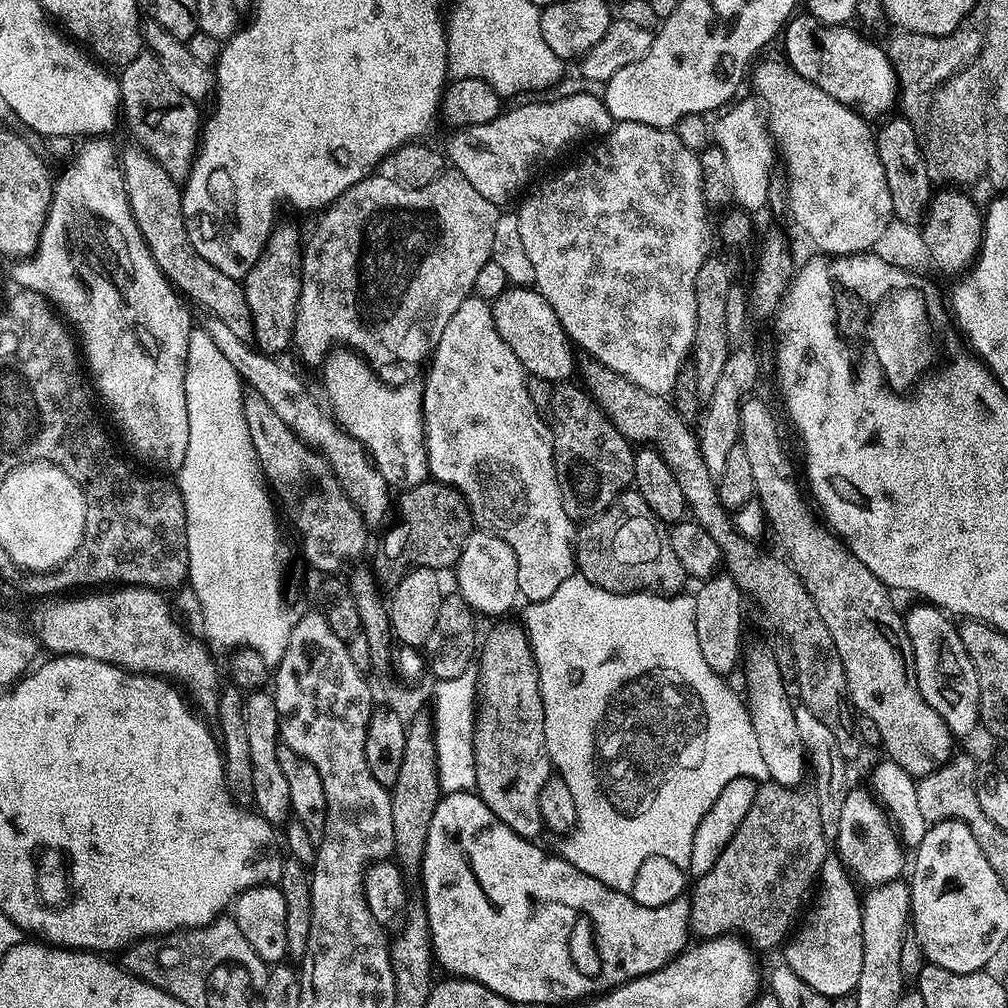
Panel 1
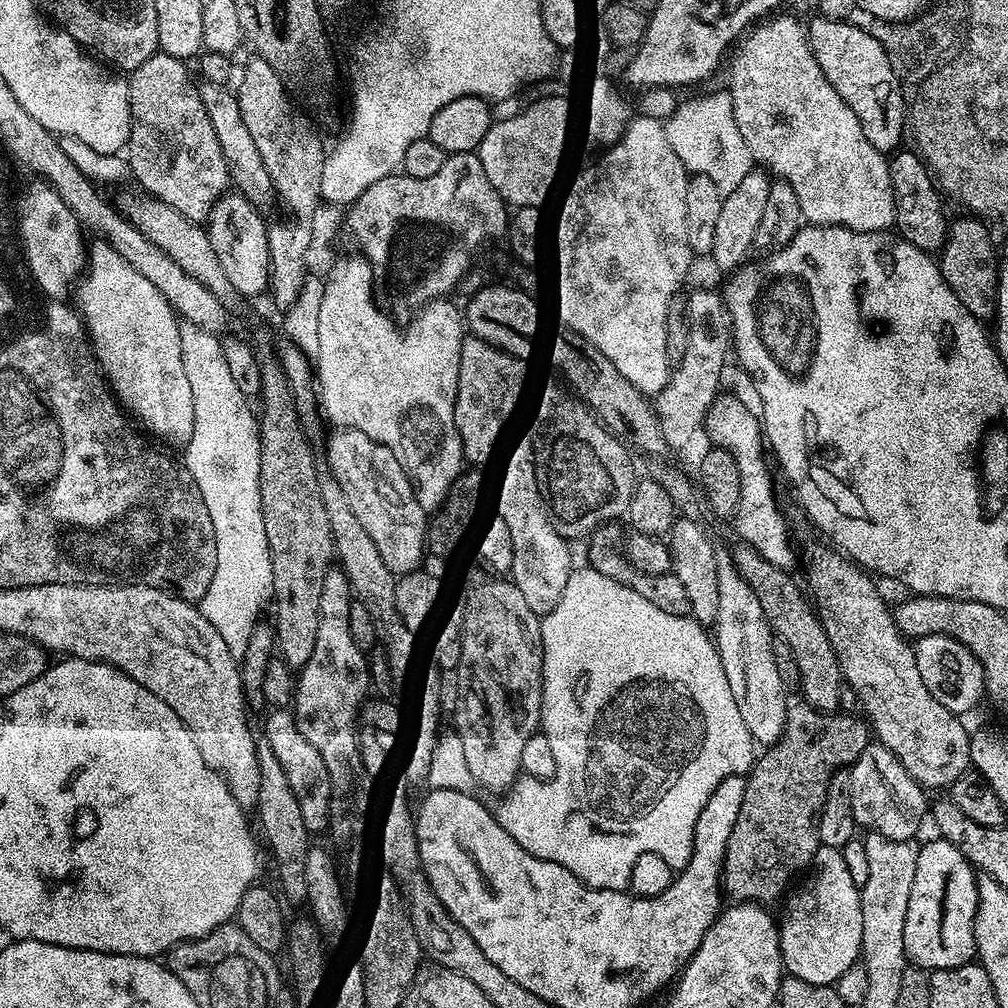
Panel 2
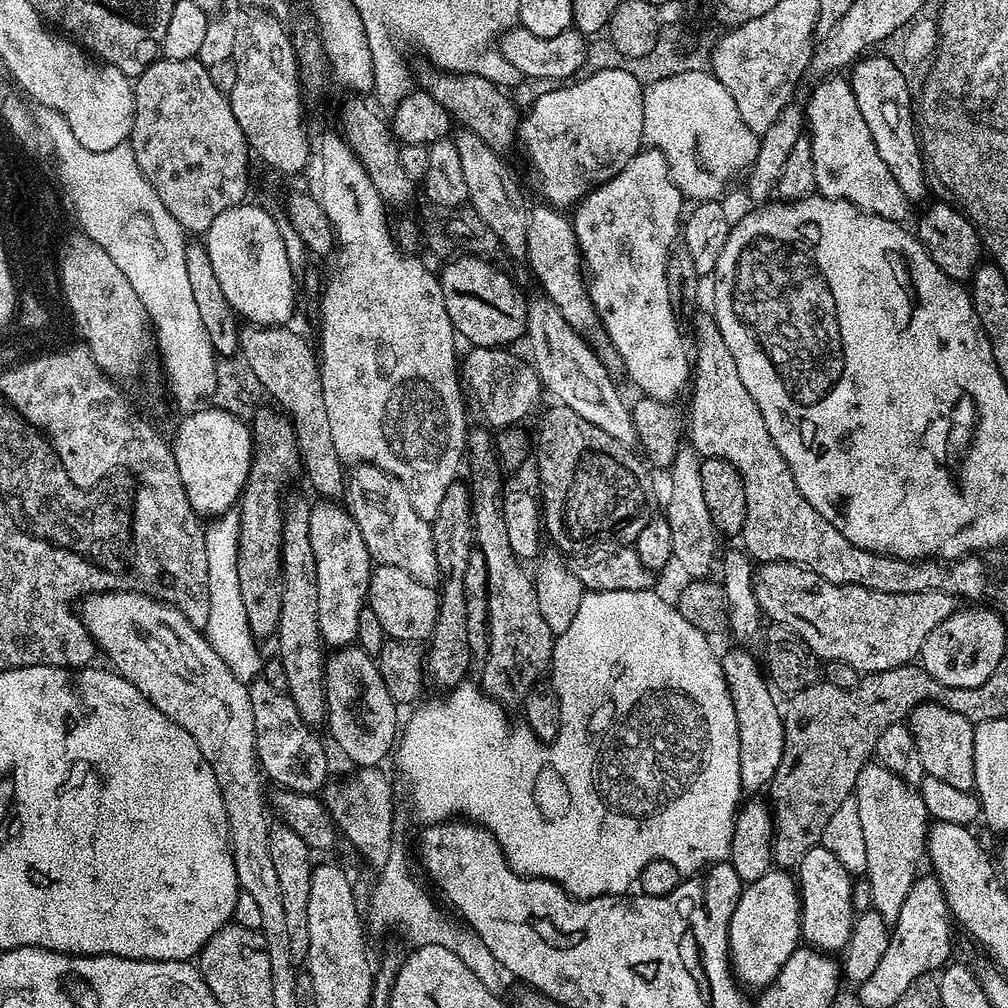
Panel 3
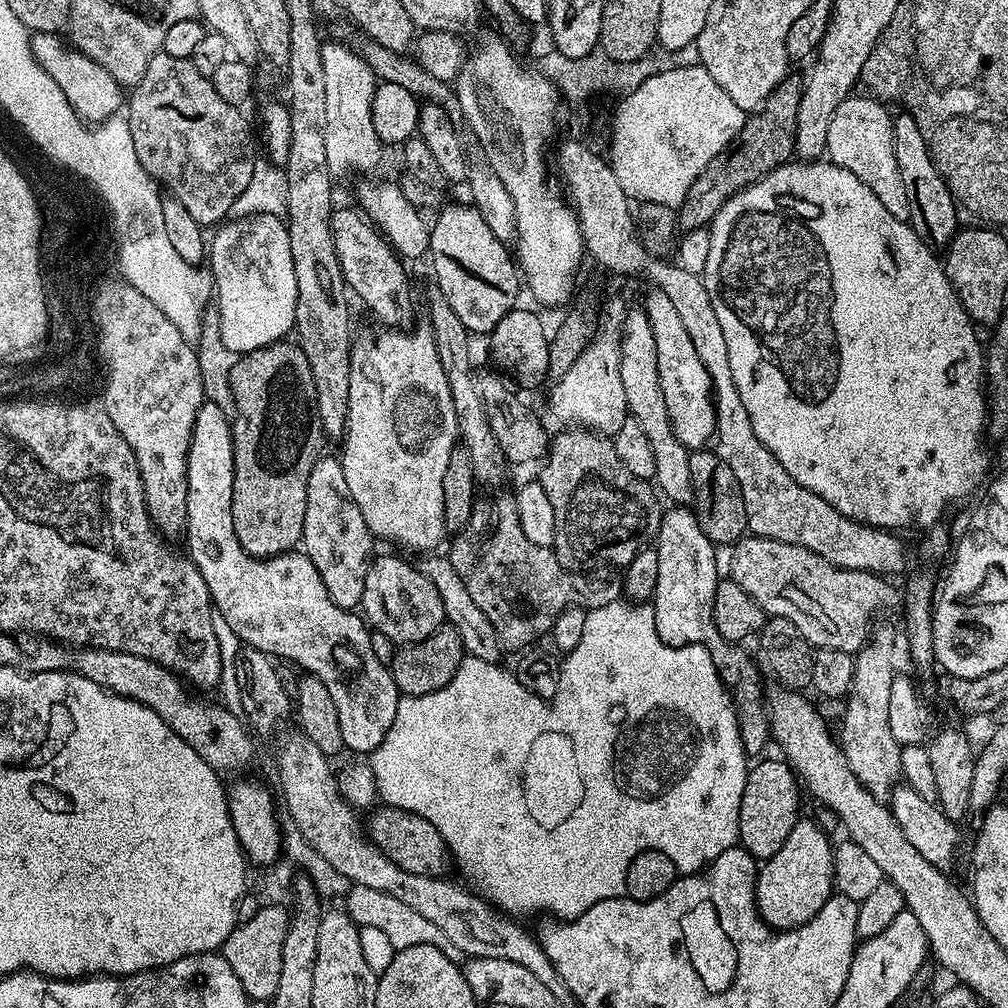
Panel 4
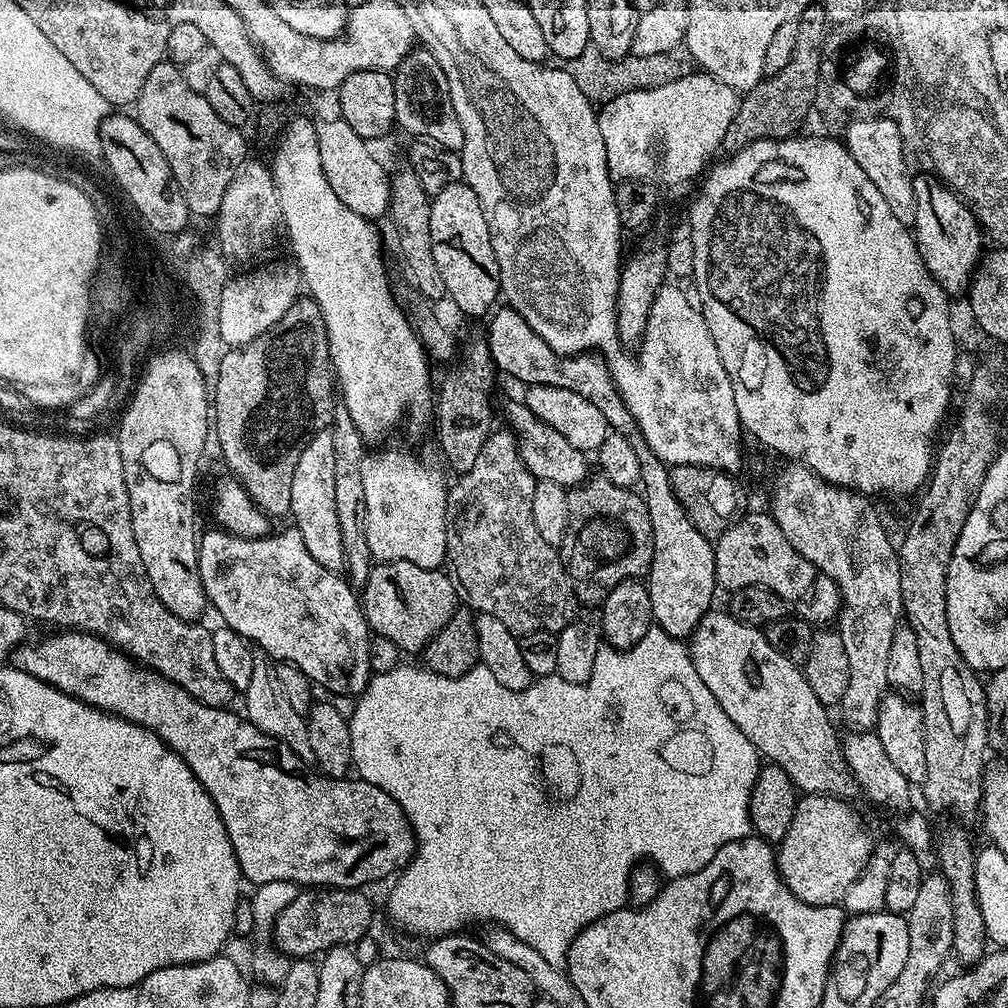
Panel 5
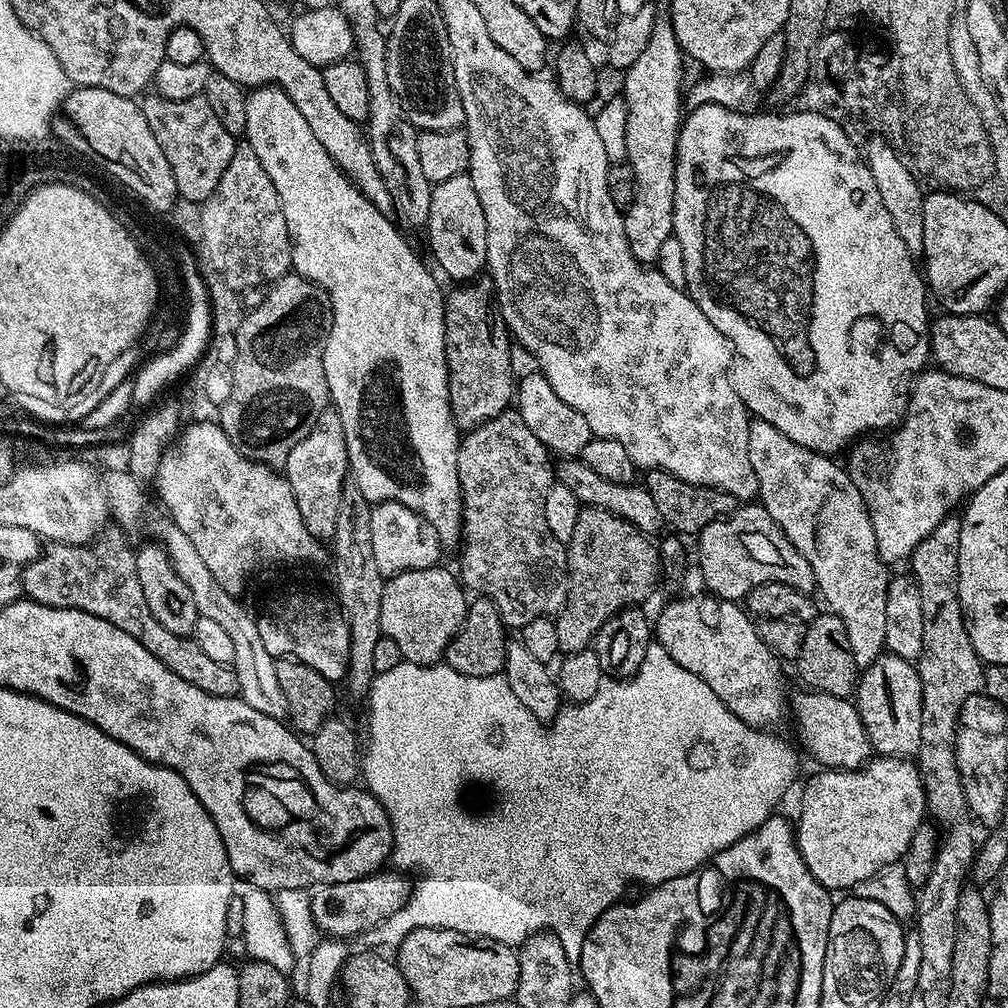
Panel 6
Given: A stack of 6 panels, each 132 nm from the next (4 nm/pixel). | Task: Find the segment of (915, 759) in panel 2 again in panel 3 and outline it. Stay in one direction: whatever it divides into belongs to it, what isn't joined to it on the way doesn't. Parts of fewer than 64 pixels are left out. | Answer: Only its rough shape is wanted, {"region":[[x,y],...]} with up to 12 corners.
{"region":[[937,704],[906,721],[925,773],[974,788],[974,726]]}

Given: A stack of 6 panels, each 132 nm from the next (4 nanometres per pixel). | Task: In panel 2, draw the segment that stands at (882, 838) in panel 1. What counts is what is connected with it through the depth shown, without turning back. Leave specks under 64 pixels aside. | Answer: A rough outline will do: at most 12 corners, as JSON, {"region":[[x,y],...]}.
{"region":[[884,744],[848,771],[857,827],[915,839],[928,794]]}

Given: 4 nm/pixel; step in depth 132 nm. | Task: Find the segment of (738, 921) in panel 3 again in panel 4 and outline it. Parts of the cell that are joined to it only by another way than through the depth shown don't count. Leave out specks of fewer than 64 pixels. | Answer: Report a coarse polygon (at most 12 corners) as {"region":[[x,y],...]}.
{"region":[[800,818],[763,861],[769,928],[808,924],[834,895],[834,844]]}

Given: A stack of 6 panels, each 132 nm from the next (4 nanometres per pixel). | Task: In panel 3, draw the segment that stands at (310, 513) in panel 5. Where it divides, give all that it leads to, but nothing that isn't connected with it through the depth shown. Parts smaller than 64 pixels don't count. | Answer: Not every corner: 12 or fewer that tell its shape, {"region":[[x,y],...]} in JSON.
{"region":[[340,502],[311,505],[318,626],[347,648],[374,561]]}

